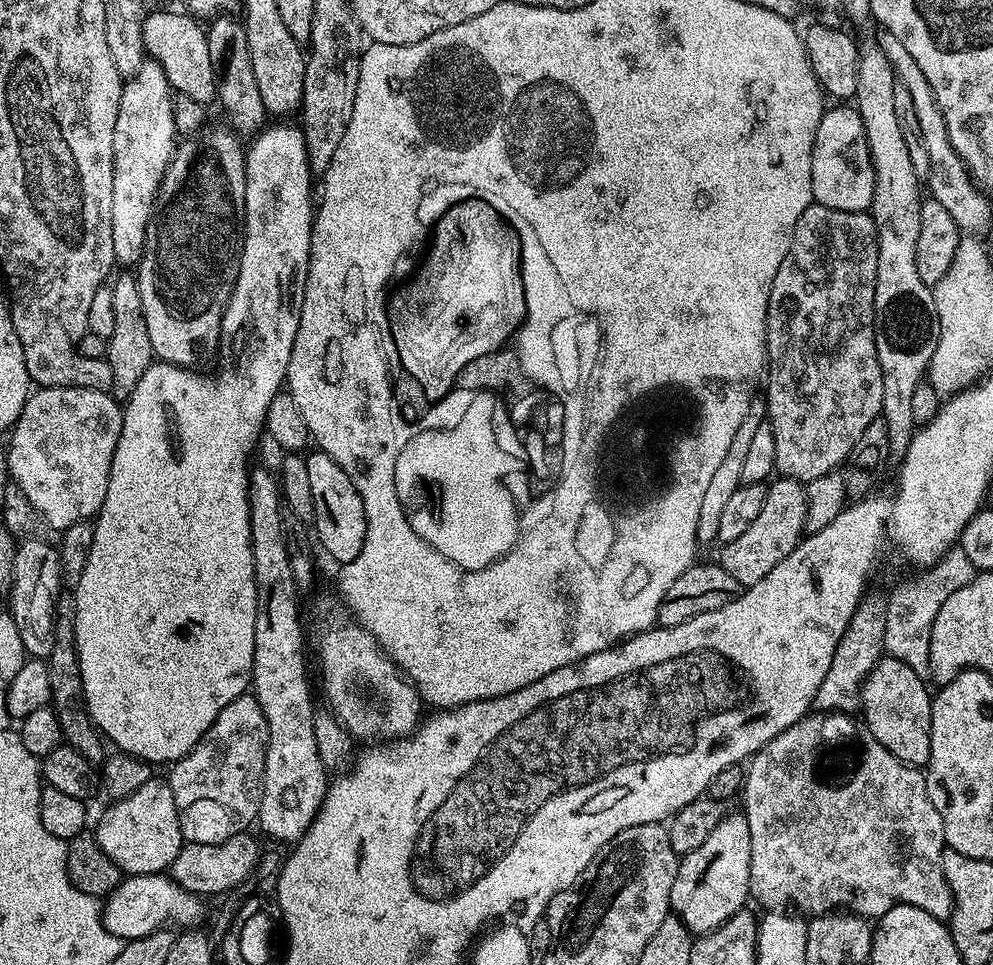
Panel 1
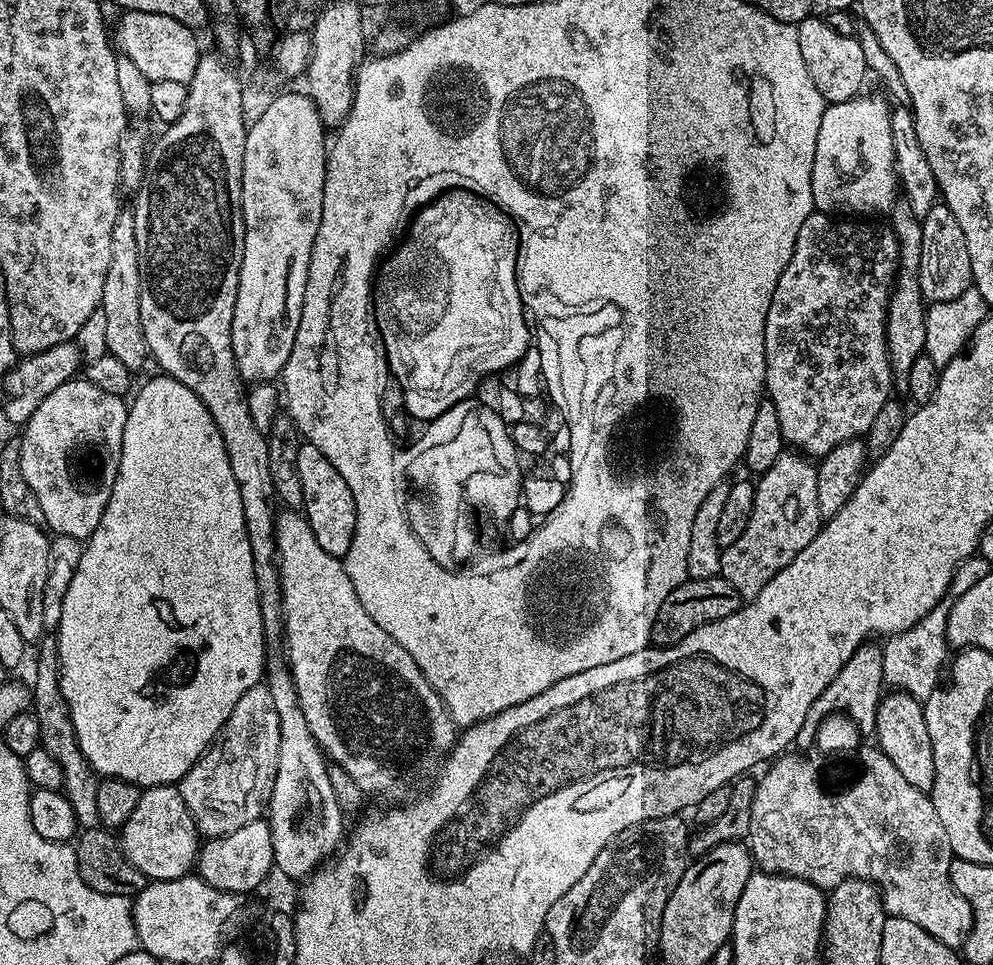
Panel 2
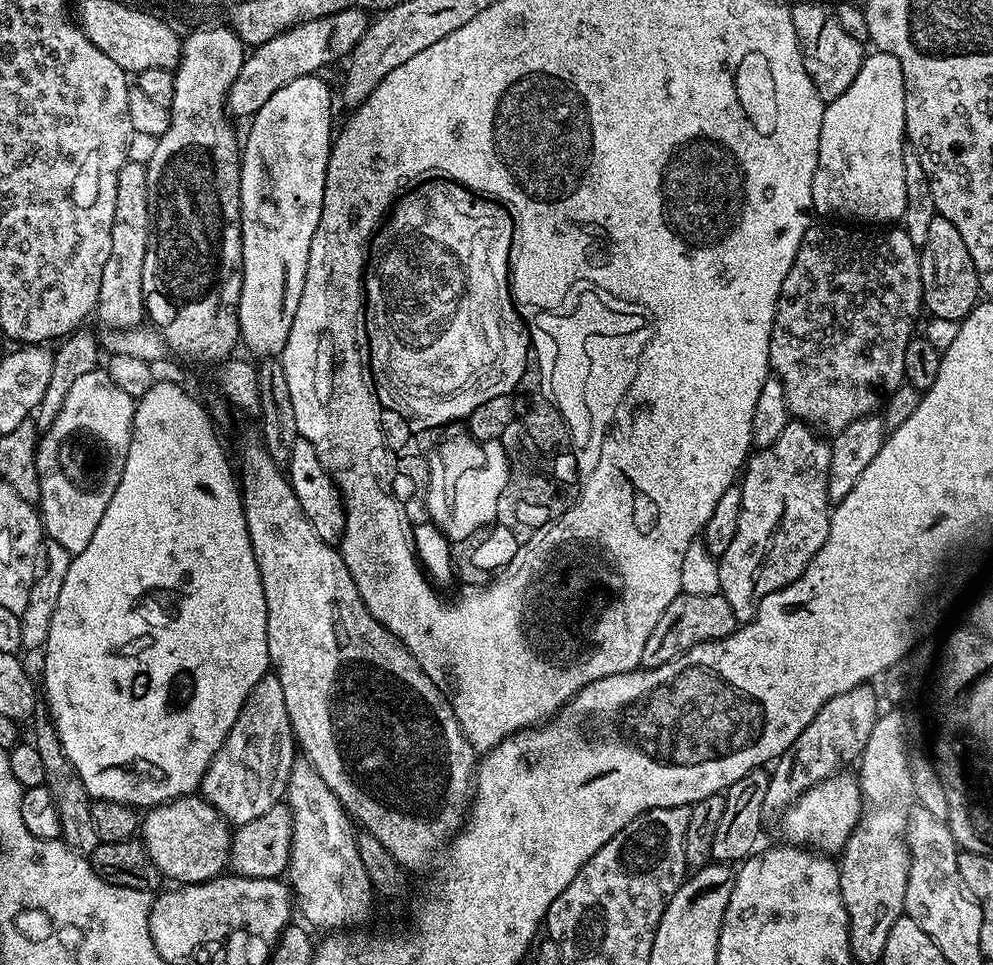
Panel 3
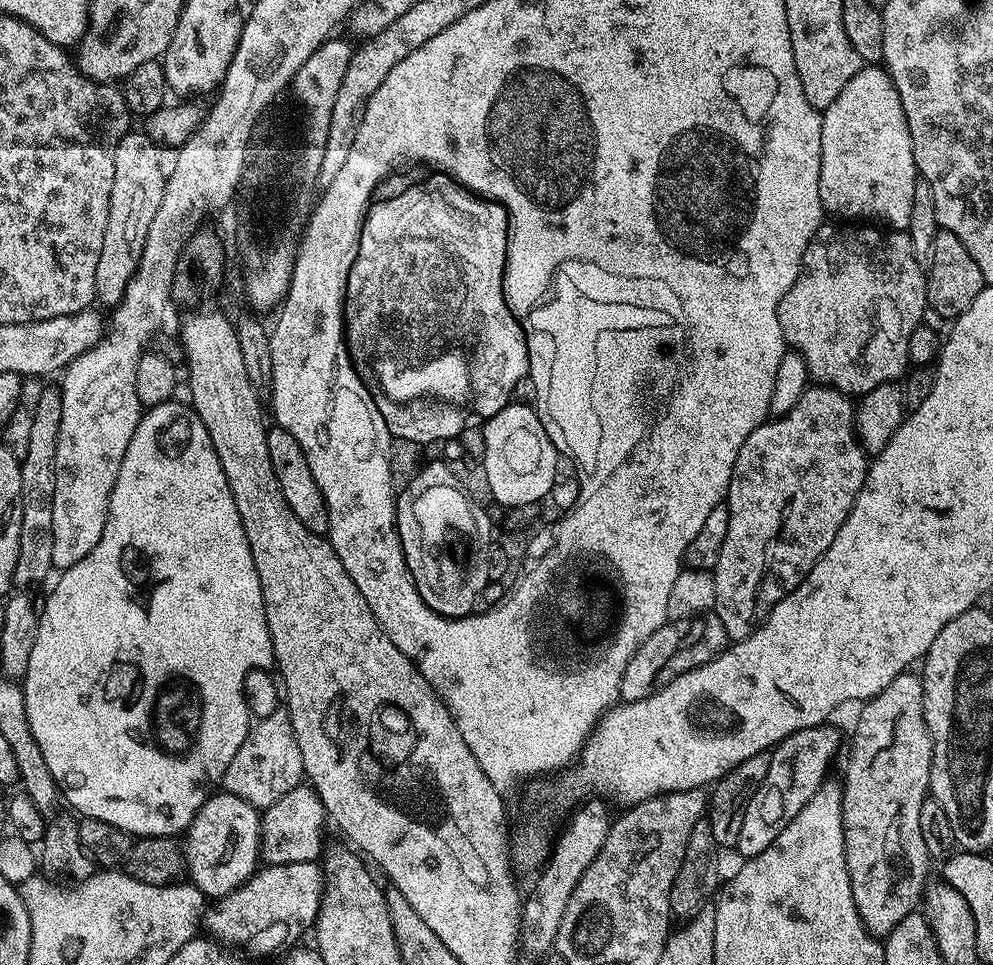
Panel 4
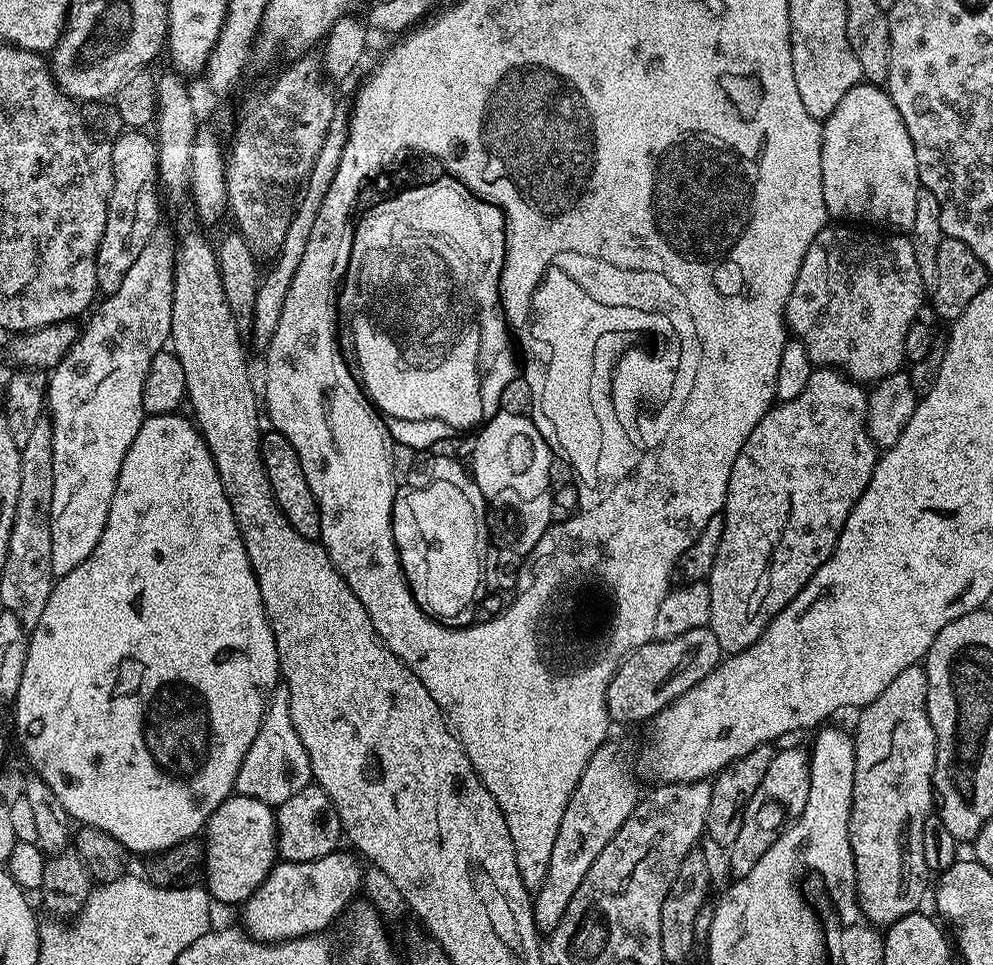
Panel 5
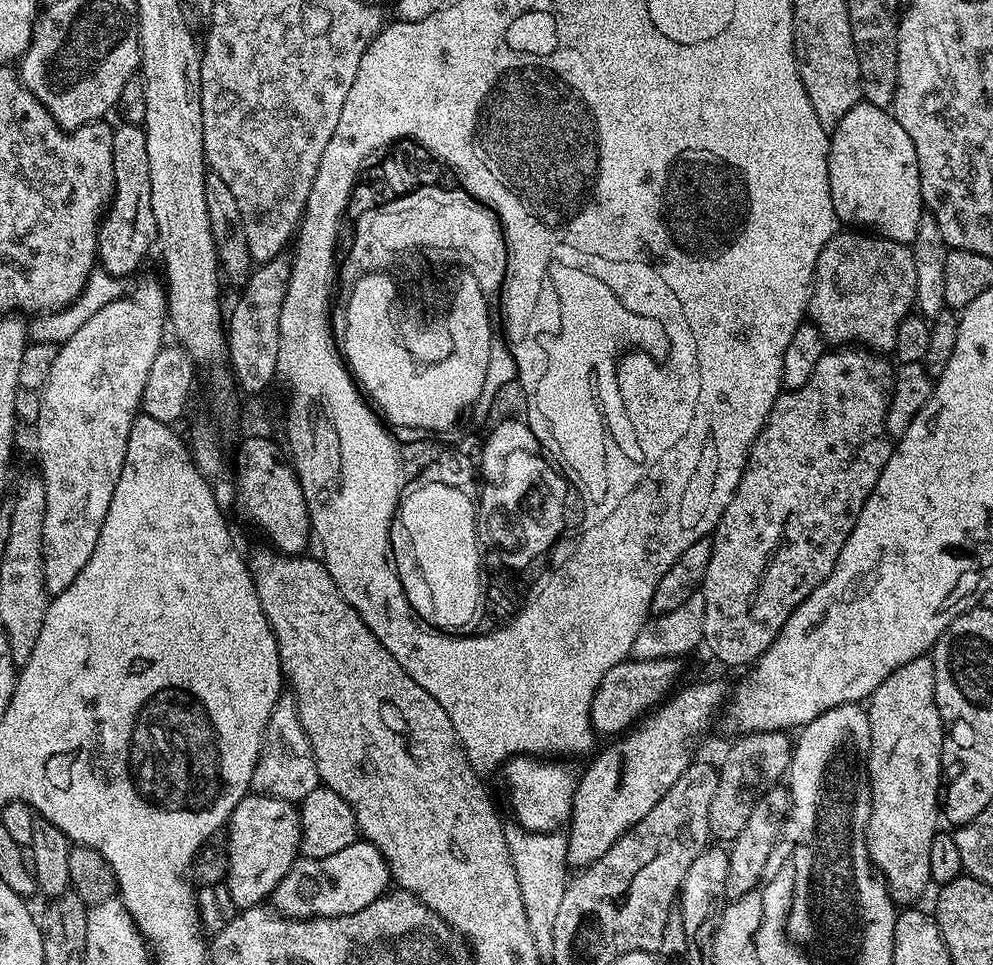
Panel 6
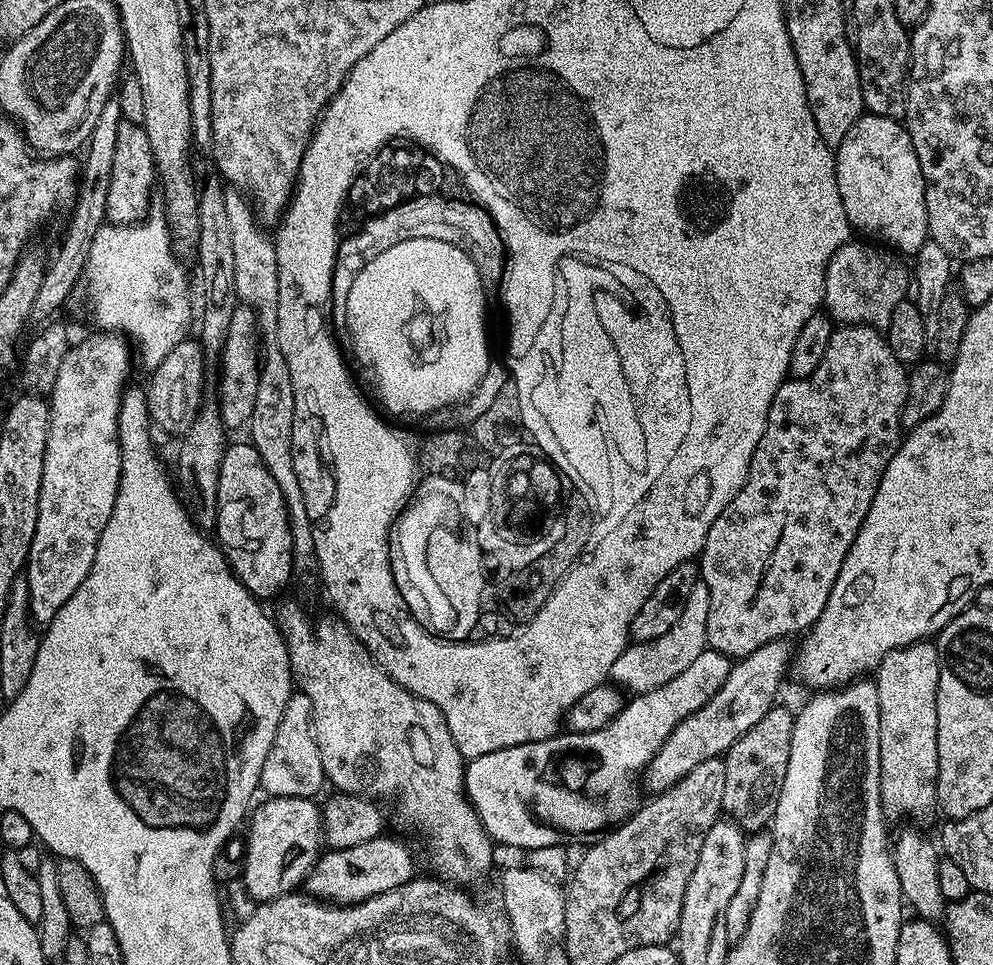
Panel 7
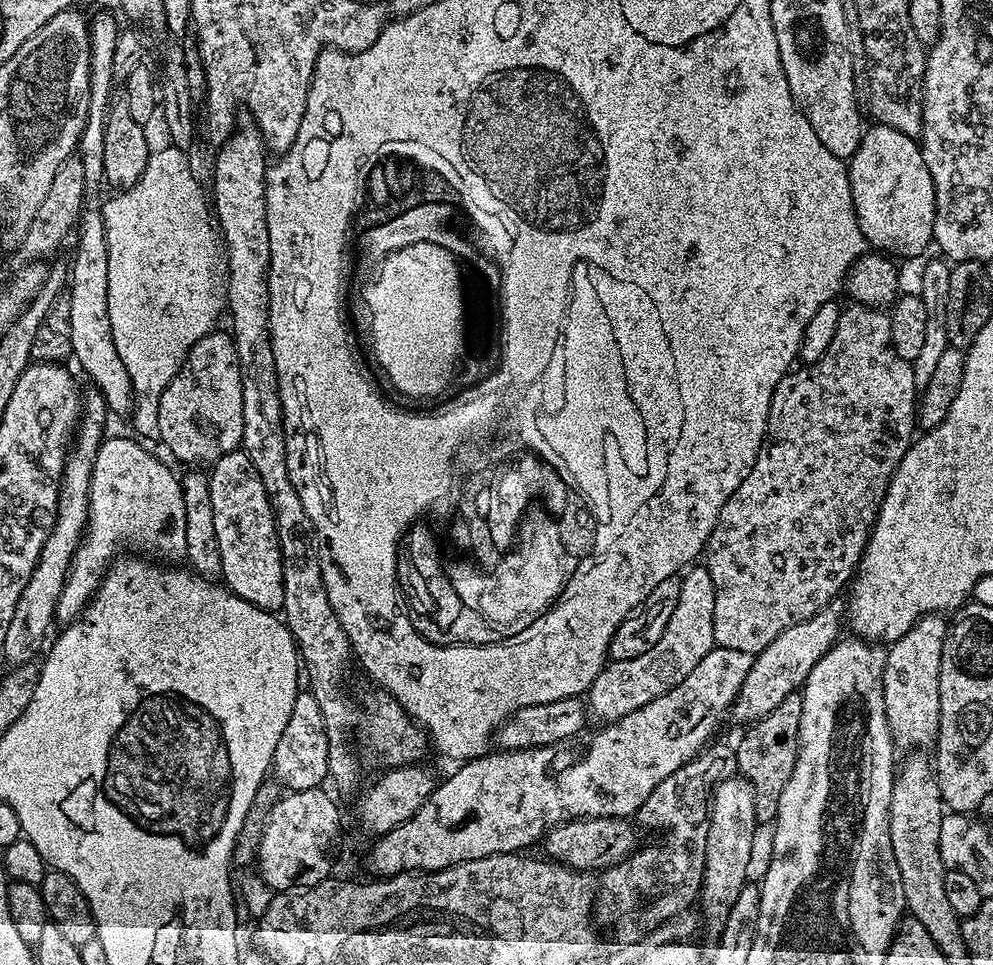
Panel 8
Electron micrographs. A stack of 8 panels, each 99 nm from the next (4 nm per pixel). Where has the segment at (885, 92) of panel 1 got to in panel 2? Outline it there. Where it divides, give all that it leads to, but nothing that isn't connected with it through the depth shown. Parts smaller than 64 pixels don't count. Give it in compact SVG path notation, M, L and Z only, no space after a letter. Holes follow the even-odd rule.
M900 198L893 204L890 213L890 227L900 244L900 262L896 270L896 279L892 292L888 296L886 310L886 346L888 361L892 367L893 377L907 378L910 366L914 366L914 358L924 355L926 346L926 301L920 289L920 259L922 258L922 226L921 217L910 210L908 201Z

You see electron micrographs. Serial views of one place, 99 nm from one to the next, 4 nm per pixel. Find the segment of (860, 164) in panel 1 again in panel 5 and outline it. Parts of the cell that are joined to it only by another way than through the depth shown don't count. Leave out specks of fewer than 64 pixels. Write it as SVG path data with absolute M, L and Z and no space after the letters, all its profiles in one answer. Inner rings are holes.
M856 84L850 94L846 94L842 102L838 102L834 114L823 121L822 127L822 198L826 198L829 217L836 219L837 216L840 219L837 221L844 222L849 216L852 219L849 221L879 226L884 230L910 230L914 226L918 190L922 185L918 162L914 158L914 142L910 142L906 122L902 122L902 114L898 114L898 106L894 106L887 91L878 84Z

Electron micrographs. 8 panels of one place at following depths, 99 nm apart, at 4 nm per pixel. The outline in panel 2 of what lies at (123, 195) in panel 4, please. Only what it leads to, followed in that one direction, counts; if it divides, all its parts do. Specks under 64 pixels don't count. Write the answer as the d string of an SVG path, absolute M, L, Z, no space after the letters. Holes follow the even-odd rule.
M121 210L116 215L114 234L110 238L110 266L106 270L106 286L102 286L102 298L98 311L106 314L106 346L108 355L122 362L133 374L139 373L144 363L149 363L146 334L142 334L142 310L140 309L140 259L138 238L134 234L134 218L131 211Z

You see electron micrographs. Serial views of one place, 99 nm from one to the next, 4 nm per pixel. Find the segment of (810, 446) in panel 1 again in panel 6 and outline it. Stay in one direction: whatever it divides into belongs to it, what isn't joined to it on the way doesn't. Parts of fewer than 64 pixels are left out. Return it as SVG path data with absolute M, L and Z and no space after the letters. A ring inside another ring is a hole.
M838 230L830 242L822 246L822 254L818 254L806 316L818 326L829 345L863 346L877 354L888 354L892 352L894 338L898 334L898 322L910 315L915 304L914 254L909 245L864 230Z

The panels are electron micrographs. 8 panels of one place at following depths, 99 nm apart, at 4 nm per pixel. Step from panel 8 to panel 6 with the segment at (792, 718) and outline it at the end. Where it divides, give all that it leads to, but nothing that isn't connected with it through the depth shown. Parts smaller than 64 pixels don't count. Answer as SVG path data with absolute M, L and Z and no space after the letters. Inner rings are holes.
M749 732L739 737L740 741L729 750L724 756L724 761L719 761L718 771L720 777L718 778L718 791L714 794L714 802L710 802L710 833L713 837L716 836L720 842L731 842L734 838L738 838L738 834L742 834L742 830L746 827L746 822L750 819L750 814L756 809L756 803L760 800L761 796L768 791L769 788L779 785L782 777L787 773L788 765L792 762L792 749L794 747L794 740L788 732Z

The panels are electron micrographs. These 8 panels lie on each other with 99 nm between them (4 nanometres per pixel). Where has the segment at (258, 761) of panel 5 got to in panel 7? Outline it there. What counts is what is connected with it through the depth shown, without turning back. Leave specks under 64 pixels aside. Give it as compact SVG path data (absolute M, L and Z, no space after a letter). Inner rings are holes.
M293 691L292 696L286 702L286 710L282 710L282 722L278 722L278 734L274 734L274 746L270 746L270 754L266 754L266 762L262 762L262 774L260 775L260 788L269 797L273 796L307 796L315 797L320 787L325 787L324 767L322 766L322 754L318 750L316 732L312 728L312 703L310 698L302 691Z

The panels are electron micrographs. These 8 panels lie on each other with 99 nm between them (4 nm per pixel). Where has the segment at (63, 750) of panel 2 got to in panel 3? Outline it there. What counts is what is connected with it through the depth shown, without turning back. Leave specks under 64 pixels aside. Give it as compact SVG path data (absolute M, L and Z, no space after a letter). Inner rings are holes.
M37 707L32 726L32 732L36 735L34 743L38 755L42 758L42 767L46 769L44 787L50 790L50 798L54 798L54 806L58 808L60 839L78 853L91 854L101 844L98 838L98 830L94 830L94 818L92 817L94 801L88 795L86 786L82 786L82 778L78 778L74 766L70 766L70 762L62 750L58 730L52 724L52 717L48 715L47 707Z

